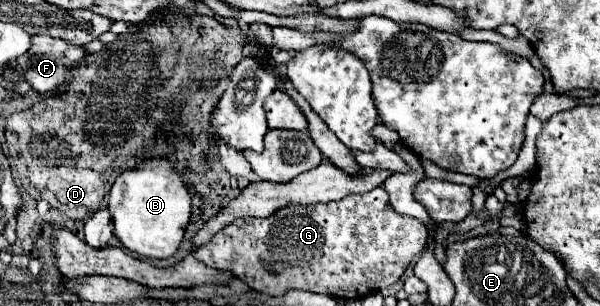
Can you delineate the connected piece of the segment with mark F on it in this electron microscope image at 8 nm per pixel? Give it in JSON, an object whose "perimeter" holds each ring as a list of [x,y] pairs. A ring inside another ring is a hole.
{"perimeter":[[[33,36],[31,48],[19,58],[25,80],[35,92],[45,94],[67,84],[71,68],[87,56],[83,46],[73,46],[51,36]]]}

